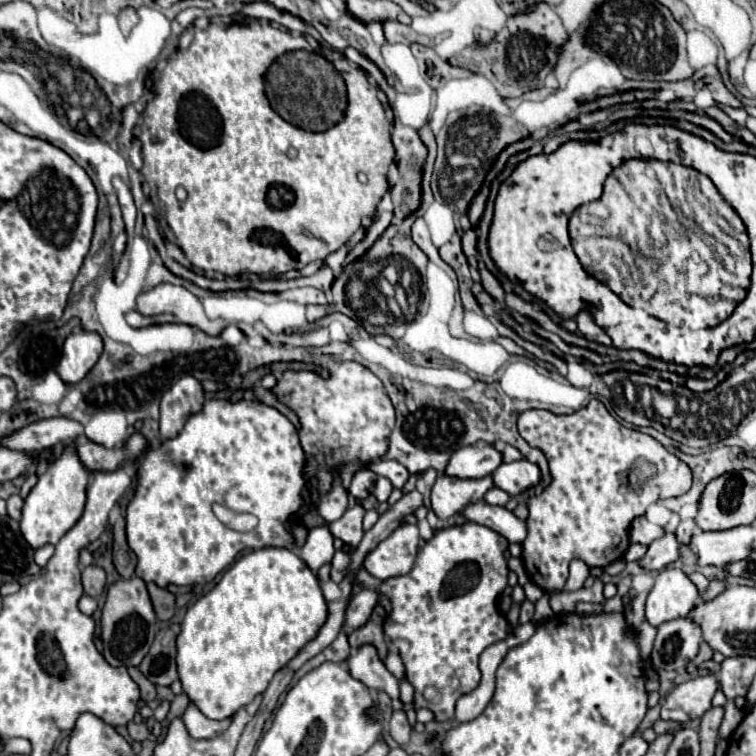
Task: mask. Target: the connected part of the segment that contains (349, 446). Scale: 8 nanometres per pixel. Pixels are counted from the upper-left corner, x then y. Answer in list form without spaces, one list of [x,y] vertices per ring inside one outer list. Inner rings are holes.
[[[345,361],[327,379],[321,379],[311,371],[287,371],[281,375],[273,393],[299,415],[299,437],[309,457],[307,475],[319,475],[323,493],[327,493],[331,487],[333,471],[339,471],[351,459],[371,463],[375,457],[381,457],[387,451],[387,435],[395,425],[395,409],[383,389],[383,383],[367,367]]]

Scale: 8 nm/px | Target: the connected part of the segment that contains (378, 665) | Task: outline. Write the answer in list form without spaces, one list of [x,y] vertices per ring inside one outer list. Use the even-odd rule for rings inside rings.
[[[361,645],[355,655],[347,657],[345,663],[349,673],[361,683],[365,683],[369,689],[385,691],[393,699],[393,709],[403,707],[399,701],[399,681],[385,669],[373,645]]]

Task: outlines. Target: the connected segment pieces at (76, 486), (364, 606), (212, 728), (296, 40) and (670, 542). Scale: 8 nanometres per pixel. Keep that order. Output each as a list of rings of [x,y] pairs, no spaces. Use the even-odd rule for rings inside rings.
[[[73,445],[65,447],[61,457],[49,463],[47,471],[37,479],[37,485],[31,489],[23,505],[21,533],[33,549],[39,549],[43,545],[55,545],[75,525],[75,521],[83,513],[87,479],[89,479],[89,471],[83,469]]]
[[[361,589],[359,593],[355,593],[351,597],[349,605],[347,605],[347,611],[345,611],[347,619],[345,619],[345,623],[355,627],[355,629],[361,627],[369,619],[369,615],[371,615],[373,607],[377,605],[377,601],[379,601],[379,595],[373,589]]]
[[[191,703],[187,707],[187,711],[183,713],[183,723],[185,723],[185,727],[193,739],[211,739],[211,737],[223,733],[229,727],[231,719],[211,721],[197,709],[197,705]]]
[[[253,21],[251,25],[231,25],[223,27],[219,23],[211,23],[207,29],[197,29],[195,39],[189,49],[177,51],[173,59],[167,61],[163,67],[163,75],[157,83],[157,95],[155,99],[147,105],[145,115],[141,119],[141,143],[143,143],[143,169],[145,181],[155,181],[155,185],[149,191],[149,199],[155,205],[157,215],[163,215],[167,225],[171,227],[177,245],[183,249],[185,257],[199,269],[203,271],[217,271],[227,277],[235,277],[241,273],[255,273],[255,275],[269,275],[269,273],[285,273],[289,269],[303,269],[309,261],[323,261],[327,255],[335,253],[337,249],[345,247],[349,239],[353,237],[355,231],[363,227],[363,221],[375,219],[377,207],[381,203],[381,197],[389,191],[387,183],[387,169],[395,161],[395,147],[391,143],[391,123],[385,117],[385,111],[377,99],[377,89],[367,81],[365,75],[357,73],[345,73],[347,77],[347,117],[329,129],[327,133],[303,133],[303,129],[295,129],[293,125],[287,125],[269,105],[269,99],[265,95],[265,73],[269,71],[271,63],[283,55],[289,53],[291,49],[307,49],[305,37],[293,37],[291,33],[273,29],[269,23]],[[183,187],[187,191],[187,201],[181,203],[175,197],[175,189]]]
[[[667,533],[665,537],[653,541],[647,547],[647,553],[643,559],[639,559],[639,565],[649,571],[661,571],[669,563],[673,563],[679,557],[679,543],[673,533]]]

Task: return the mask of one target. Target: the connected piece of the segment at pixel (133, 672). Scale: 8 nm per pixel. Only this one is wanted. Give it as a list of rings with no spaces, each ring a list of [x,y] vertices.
[[[135,667],[135,669],[129,669],[129,675],[131,675],[131,679],[139,685],[141,695],[155,695],[155,697],[157,697],[157,693],[155,693],[155,685],[151,685],[151,681],[147,681],[147,679],[139,673],[137,667]]]

